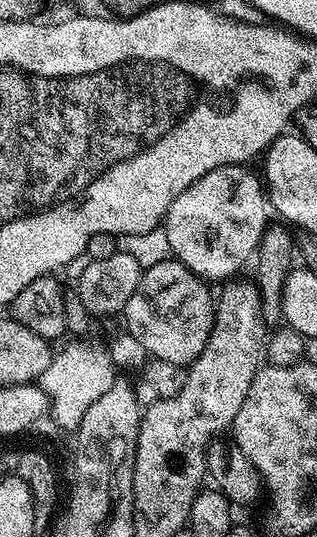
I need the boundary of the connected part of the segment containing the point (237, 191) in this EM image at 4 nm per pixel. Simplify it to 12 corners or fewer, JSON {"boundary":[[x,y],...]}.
{"boundary":[[244,164],[190,184],[162,223],[171,257],[228,280],[270,220]]}

